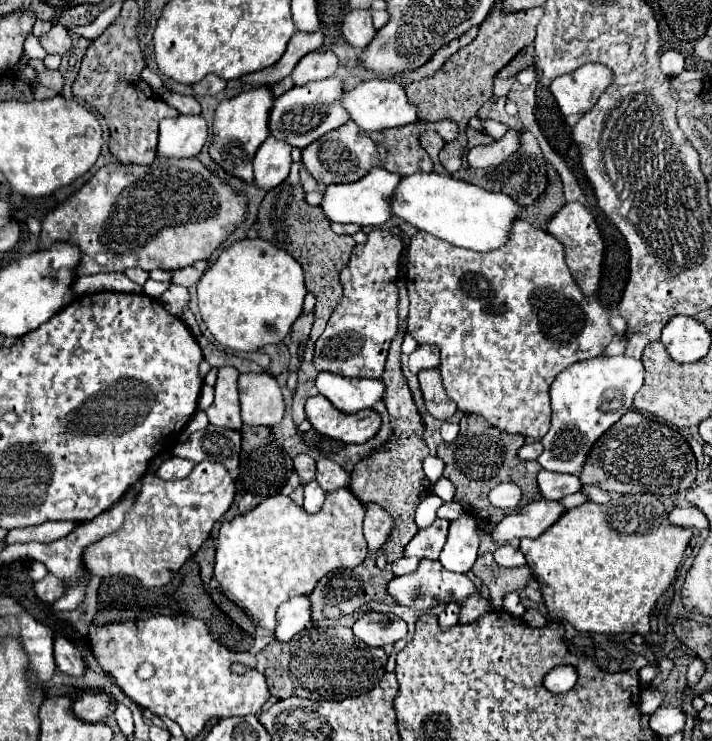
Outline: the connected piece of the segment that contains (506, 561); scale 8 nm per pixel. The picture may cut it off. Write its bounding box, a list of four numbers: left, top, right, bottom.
[494,545,526,567]

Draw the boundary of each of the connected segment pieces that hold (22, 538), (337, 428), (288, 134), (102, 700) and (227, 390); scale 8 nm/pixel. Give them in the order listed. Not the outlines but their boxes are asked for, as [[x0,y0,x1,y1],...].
[[4,523,76,543],[306,395,380,443],[268,77,348,147],[74,691,108,723],[206,367,240,431]]

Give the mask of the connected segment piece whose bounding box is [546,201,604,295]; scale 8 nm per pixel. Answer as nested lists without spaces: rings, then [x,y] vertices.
[[[566,203],[558,213],[552,215],[552,219],[546,225],[546,231],[552,233],[560,243],[564,243],[566,249],[566,265],[572,271],[574,281],[584,291],[584,295],[592,295],[598,289],[600,271],[602,271],[602,255],[604,255],[604,243],[598,231],[598,225],[594,221],[594,215],[588,207],[582,203]]]

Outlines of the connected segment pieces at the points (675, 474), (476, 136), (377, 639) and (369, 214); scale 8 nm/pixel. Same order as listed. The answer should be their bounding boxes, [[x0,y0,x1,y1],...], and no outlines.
[[580,411,696,497],[468,127,496,149],[352,611,408,647],[320,167,400,227]]

